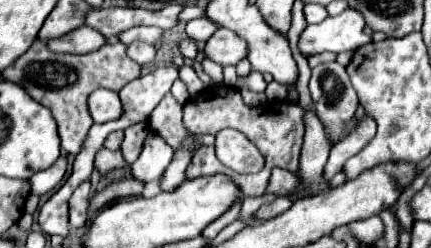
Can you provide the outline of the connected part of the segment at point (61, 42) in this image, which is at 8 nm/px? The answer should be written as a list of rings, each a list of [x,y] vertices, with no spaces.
[[[79,27],[77,31],[71,31],[69,35],[61,35],[61,39],[47,39],[47,47],[53,53],[71,53],[71,55],[83,55],[97,51],[101,45],[105,45],[105,37],[91,29],[91,27]]]

